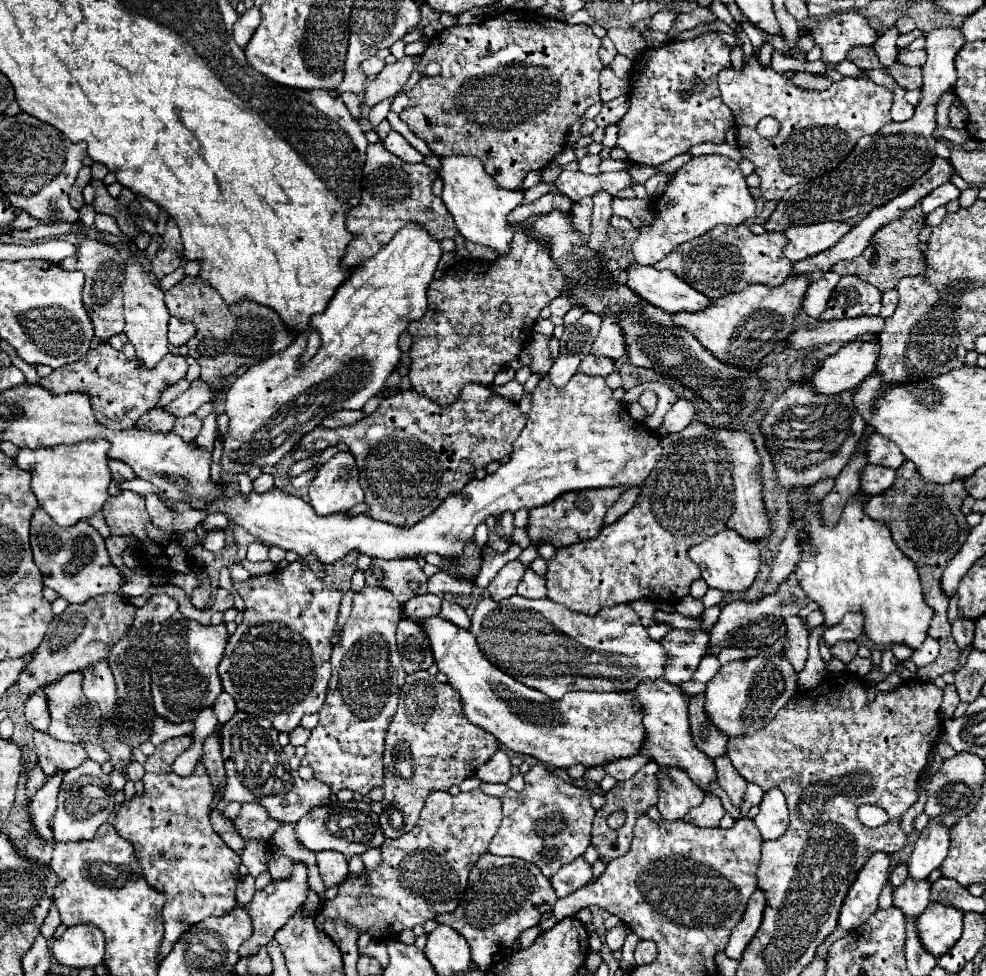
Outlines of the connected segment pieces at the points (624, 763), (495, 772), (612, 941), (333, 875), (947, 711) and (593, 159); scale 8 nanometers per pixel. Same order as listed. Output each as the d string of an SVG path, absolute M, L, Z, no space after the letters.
M635 754L635 756L629 756L629 758L619 758L619 760L613 760L613 764L609 762L609 768L605 768L605 772L609 776L613 776L615 780L627 780L627 778L633 776L633 772L637 772L649 760L651 758L645 758L641 754Z
M497 750L481 768L475 772L483 782L507 782L511 778L511 758L507 752Z
M619 924L619 926L611 928L611 930L607 932L607 936L605 936L607 946L609 946L611 950L621 950L621 946L623 946L623 942L625 942L625 938L627 938L629 932L631 932L631 930L629 930L625 924Z
M333 850L317 852L317 866L319 866L325 888L339 886L341 880L345 880L345 876L349 874L347 858L341 856L341 852L333 852Z
M945 686L945 690L943 690L943 704L941 704L941 714L943 714L945 720L953 718L953 712L955 712L957 704L959 704L959 696L957 696L955 686Z
M585 156L579 160L579 170L583 174L599 174L599 162L601 162L599 156Z

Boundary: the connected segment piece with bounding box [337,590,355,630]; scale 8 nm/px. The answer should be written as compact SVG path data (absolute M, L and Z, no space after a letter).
M349 590L345 596L343 596L343 600L341 600L341 610L339 610L339 620L337 620L337 630L347 622L347 618L349 618L349 612L351 612L351 602L353 602L353 590Z

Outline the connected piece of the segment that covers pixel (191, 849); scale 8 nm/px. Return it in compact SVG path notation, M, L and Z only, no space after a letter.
M179 736L155 746L155 752L145 762L143 796L135 796L129 804L123 804L113 822L119 836L133 844L147 884L165 896L165 936L159 960L169 954L173 944L191 924L201 922L207 916L227 914L235 906L235 886L239 880L239 854L235 854L209 824L213 788L207 770L203 764L197 764L189 778L179 778L171 770L173 760L187 750L191 742L189 736Z

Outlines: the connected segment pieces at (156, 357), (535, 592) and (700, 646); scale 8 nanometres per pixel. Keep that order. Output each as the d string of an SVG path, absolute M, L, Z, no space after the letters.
M131 258L127 262L127 272L125 272L125 284L123 284L123 304L125 304L125 334L129 342L137 350L137 358L145 364L145 368L155 368L161 358L169 352L169 342L167 342L167 322L169 322L169 312L163 302L163 290L153 284L151 276L145 272L145 268Z
M527 568L525 576L523 576L523 586L517 588L517 594L525 596L525 598L545 598L547 596L545 578L537 576L531 568Z
M669 630L669 634L675 634L675 638L663 638L661 646L667 654L665 664L665 678L671 684L681 684L691 680L693 672L697 670L701 658L707 652L709 634L707 632L689 632L689 630Z

